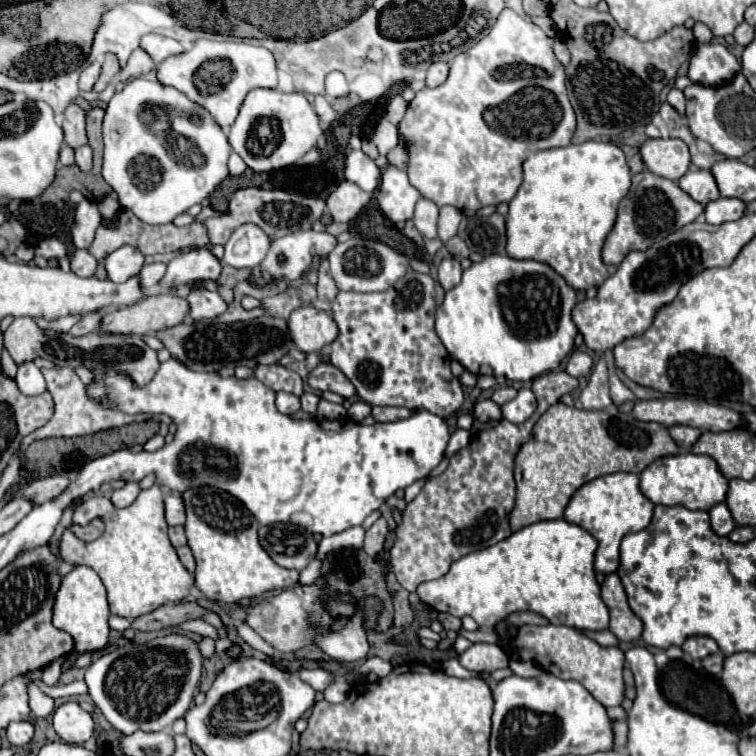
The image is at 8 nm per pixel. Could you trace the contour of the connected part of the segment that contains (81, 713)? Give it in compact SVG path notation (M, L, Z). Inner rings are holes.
M64 703L54 709L52 715L54 731L66 743L84 745L94 735L94 721L90 713L80 709L78 703Z

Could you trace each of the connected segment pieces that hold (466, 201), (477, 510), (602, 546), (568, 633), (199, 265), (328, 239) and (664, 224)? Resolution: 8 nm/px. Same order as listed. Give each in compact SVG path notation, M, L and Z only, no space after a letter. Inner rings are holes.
M504 9L500 13L500 17L496 19L496 23L492 25L490 33L480 39L474 47L470 47L468 51L456 55L450 63L450 75L448 79L436 87L436 89L422 89L416 93L416 97L408 103L408 109L406 109L406 115L404 119L398 123L398 133L400 137L404 139L404 145L406 145L406 153L408 153L408 179L410 179L410 185L416 187L420 191L422 197L426 199L432 199L438 207L442 205L452 205L456 209L460 209L466 217L474 215L480 207L486 207L486 205L498 205L502 201L510 201L520 183L522 183L522 163L526 161L528 155L540 151L540 149L552 149L552 147L566 147L570 145L570 139L574 135L574 129L576 129L576 113L568 101L568 95L566 95L566 73L564 73L564 67L562 63L556 59L554 51L552 51L552 43L554 39L548 37L538 25L534 25L532 21L516 15L514 11L510 9Z
M552 371L534 379L532 391L538 397L538 407L528 421L514 425L502 419L492 429L476 433L468 447L450 457L446 471L426 481L416 499L406 505L402 525L396 527L396 539L390 547L390 567L406 591L416 591L420 583L446 575L452 561L472 551L486 549L512 533L508 517L516 499L512 475L514 457L528 439L538 417L576 387L578 379L566 371Z
M620 471L620 473L602 475L594 481L584 483L570 497L566 511L564 511L564 519L568 523L574 523L586 529L598 541L594 568L597 573L610 574L616 572L618 563L620 563L620 555L618 555L620 539L630 531L646 529L652 519L652 513L654 513L654 503L642 495L640 485L638 485L638 475Z
M522 625L518 627L518 635L512 639L520 661L532 661L540 669L560 677L578 681L598 699L604 707L620 705L624 699L624 681L622 681L622 667L624 667L624 653L618 647L602 647L596 641L588 639L576 627L564 625Z
M208 247L190 249L178 253L166 269L166 275L160 279L160 285L168 291L176 291L182 285L200 283L206 279L218 279L222 271L220 261Z
M296 231L286 237L274 239L268 251L268 257L260 263L260 273L252 277L254 283L266 285L272 279L284 277L292 281L304 275L314 259L314 255L328 255L336 247L336 237L322 231Z
M642 171L632 177L632 187L618 205L618 219L604 241L602 259L606 265L620 265L628 251L646 251L654 241L664 239L672 229L678 231L680 227L692 223L702 213L704 207L684 193L678 183L650 171Z

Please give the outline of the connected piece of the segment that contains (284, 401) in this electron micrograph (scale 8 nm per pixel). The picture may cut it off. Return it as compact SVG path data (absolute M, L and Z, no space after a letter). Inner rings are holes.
M280 391L276 395L276 407L278 407L280 413L292 415L292 413L296 413L300 409L300 399L296 395L292 395L292 393L282 393Z

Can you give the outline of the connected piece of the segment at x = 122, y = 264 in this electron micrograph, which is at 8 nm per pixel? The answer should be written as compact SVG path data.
M124 245L116 251L112 251L106 259L104 259L104 265L106 265L106 271L108 271L108 277L114 281L114 283L124 283L128 277L136 275L142 265L144 265L144 255L136 249L136 247L130 247L130 245Z

